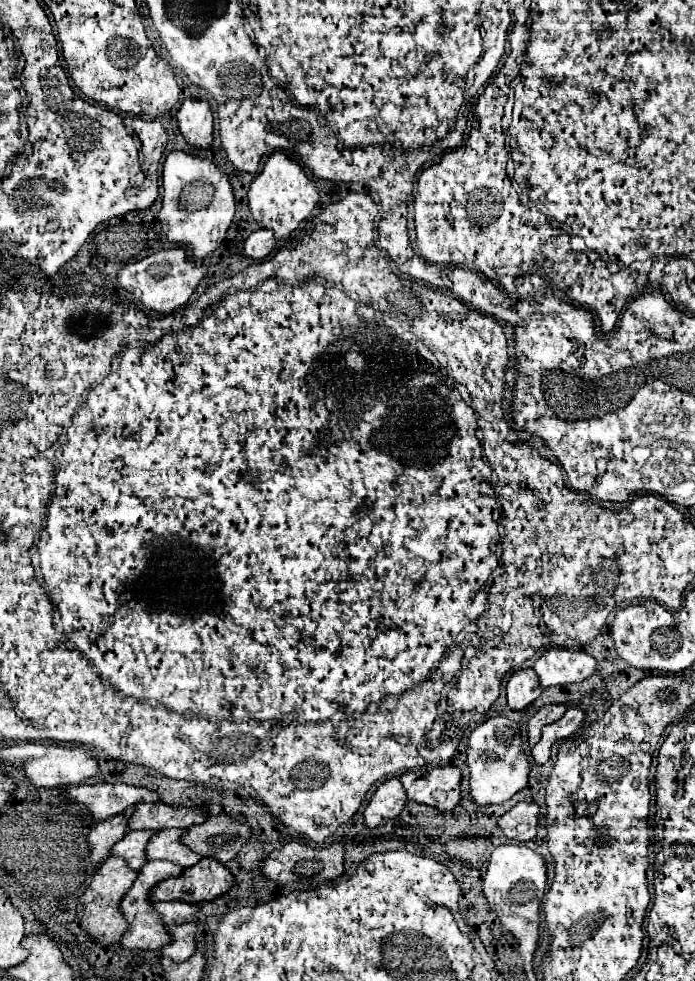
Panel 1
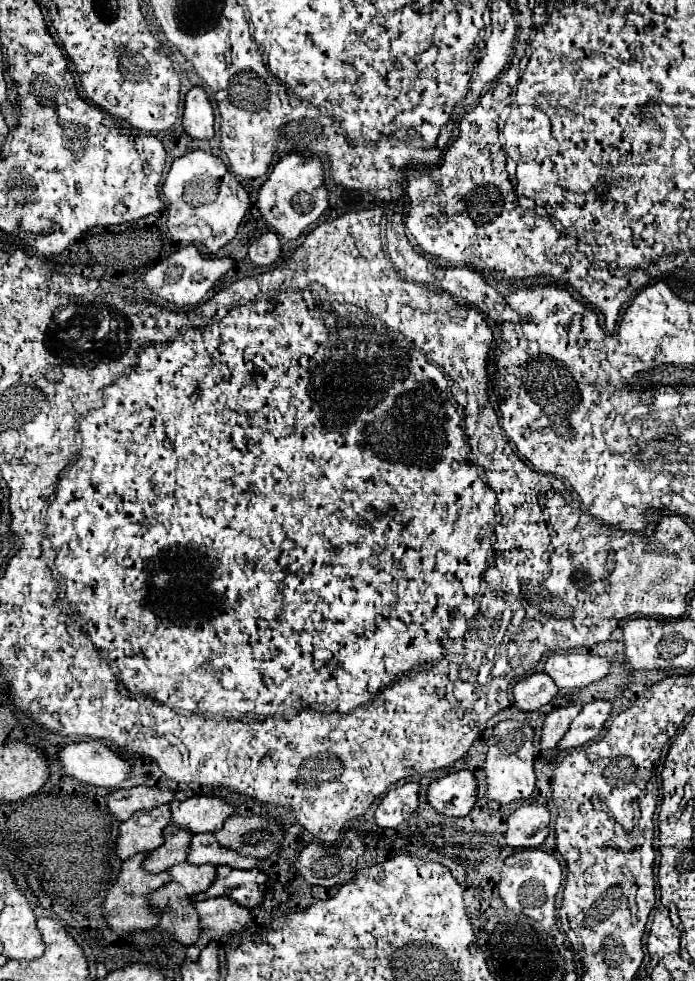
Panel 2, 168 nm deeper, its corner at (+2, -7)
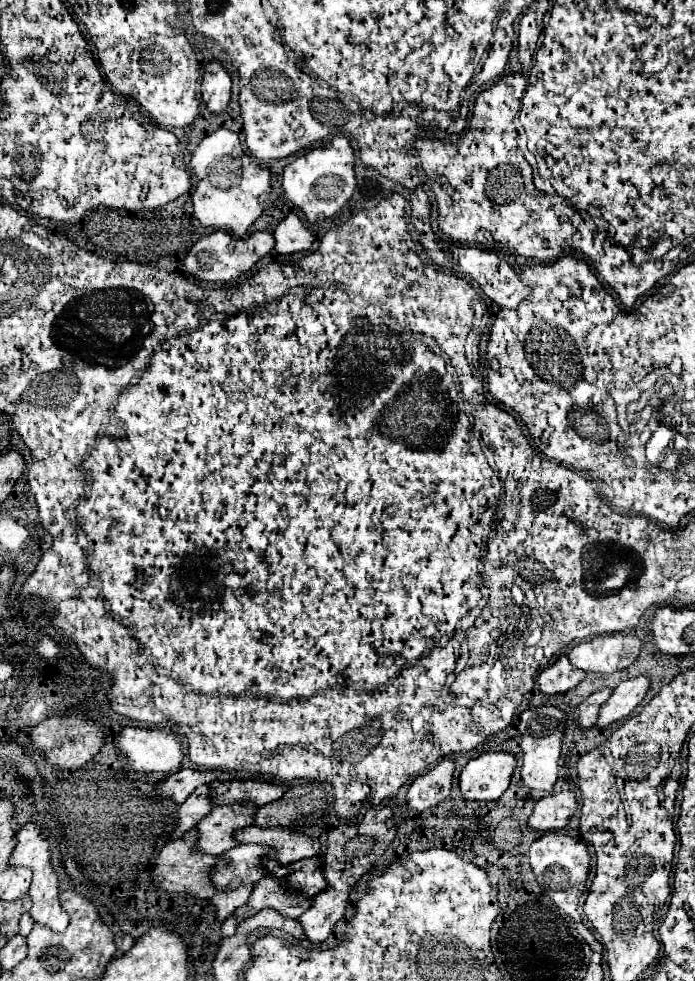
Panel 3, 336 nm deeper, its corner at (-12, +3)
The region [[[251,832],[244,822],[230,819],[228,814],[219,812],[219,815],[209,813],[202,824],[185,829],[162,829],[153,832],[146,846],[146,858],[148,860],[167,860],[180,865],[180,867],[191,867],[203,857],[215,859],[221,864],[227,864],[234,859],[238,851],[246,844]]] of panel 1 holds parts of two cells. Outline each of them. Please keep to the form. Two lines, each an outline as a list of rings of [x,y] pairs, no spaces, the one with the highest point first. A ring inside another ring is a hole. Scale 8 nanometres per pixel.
[[[209,813],[202,824],[185,829],[181,835],[183,845],[198,853],[201,858],[209,857],[221,864],[234,859],[238,851],[246,844],[251,832],[244,822],[230,819],[228,814]]]
[[[174,828],[153,832],[147,842],[146,858],[172,861],[184,868],[197,864],[202,858],[183,845],[181,839],[183,833],[183,830]]]

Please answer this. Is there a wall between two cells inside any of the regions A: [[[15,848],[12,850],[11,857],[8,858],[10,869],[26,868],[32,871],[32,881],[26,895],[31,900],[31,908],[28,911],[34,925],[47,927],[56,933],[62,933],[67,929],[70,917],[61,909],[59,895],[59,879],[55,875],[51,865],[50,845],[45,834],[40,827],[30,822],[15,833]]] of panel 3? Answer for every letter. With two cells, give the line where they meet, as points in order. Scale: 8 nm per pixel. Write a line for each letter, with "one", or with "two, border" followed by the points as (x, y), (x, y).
A: one

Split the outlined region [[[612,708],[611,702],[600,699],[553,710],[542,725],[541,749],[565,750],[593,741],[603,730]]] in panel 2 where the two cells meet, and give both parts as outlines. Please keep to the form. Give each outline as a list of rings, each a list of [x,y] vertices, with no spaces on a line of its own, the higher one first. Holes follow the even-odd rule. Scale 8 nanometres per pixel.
[[[594,700],[583,705],[578,714],[569,725],[564,738],[558,742],[556,749],[565,750],[583,746],[586,742],[597,738],[604,724],[610,717],[613,705],[607,700]]]
[[[573,704],[573,706],[557,708],[557,710],[547,714],[542,725],[541,749],[555,750],[558,742],[564,738],[565,733],[569,730],[571,722],[581,713],[581,709],[583,709],[583,705]]]

